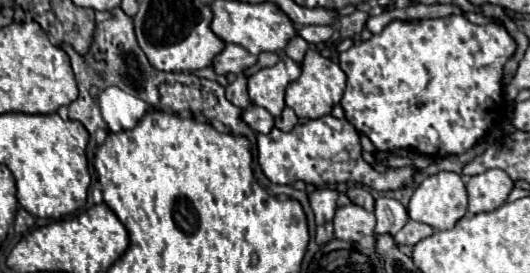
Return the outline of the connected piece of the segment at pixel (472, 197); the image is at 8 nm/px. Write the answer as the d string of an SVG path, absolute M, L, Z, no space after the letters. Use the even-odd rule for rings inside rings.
M488 169L480 175L470 177L470 181L466 183L468 211L482 213L498 209L502 203L506 203L512 187L512 179L502 169Z

